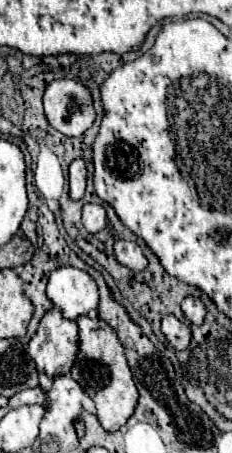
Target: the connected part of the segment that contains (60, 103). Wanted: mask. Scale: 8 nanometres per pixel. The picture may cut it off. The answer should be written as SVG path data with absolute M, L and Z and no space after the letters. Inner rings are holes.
M73 79L49 83L43 95L43 107L49 125L67 137L83 135L95 119L89 89Z

